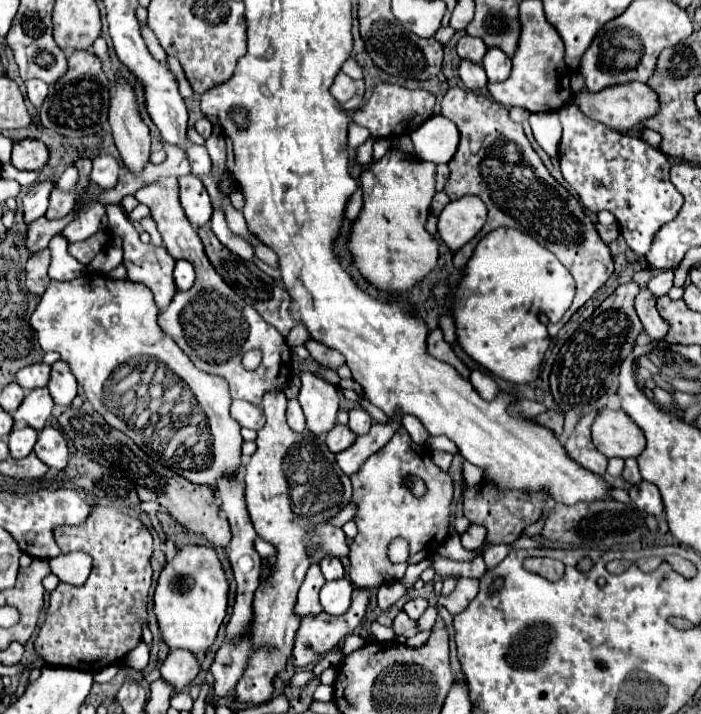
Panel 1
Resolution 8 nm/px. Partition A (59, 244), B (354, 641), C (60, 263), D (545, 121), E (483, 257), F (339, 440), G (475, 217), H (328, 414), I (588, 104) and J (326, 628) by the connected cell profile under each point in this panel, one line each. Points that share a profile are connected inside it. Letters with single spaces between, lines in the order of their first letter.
A C
B
D
E
F
G
H
I
J

